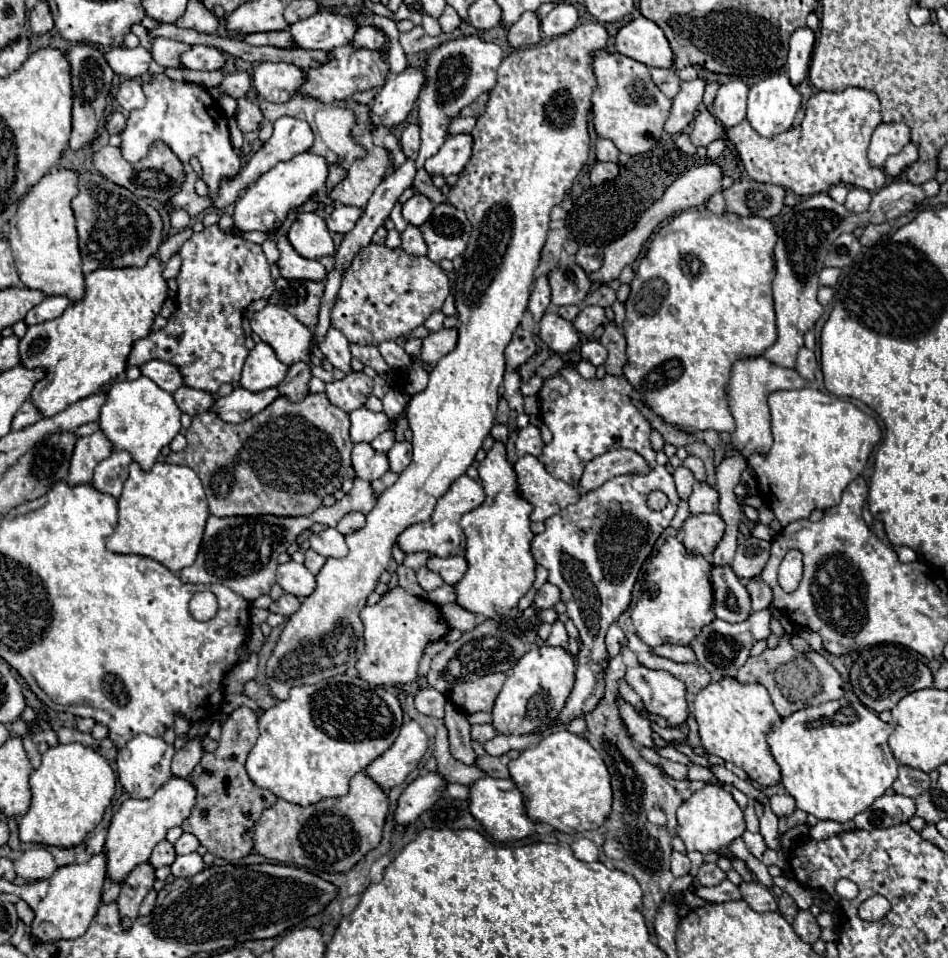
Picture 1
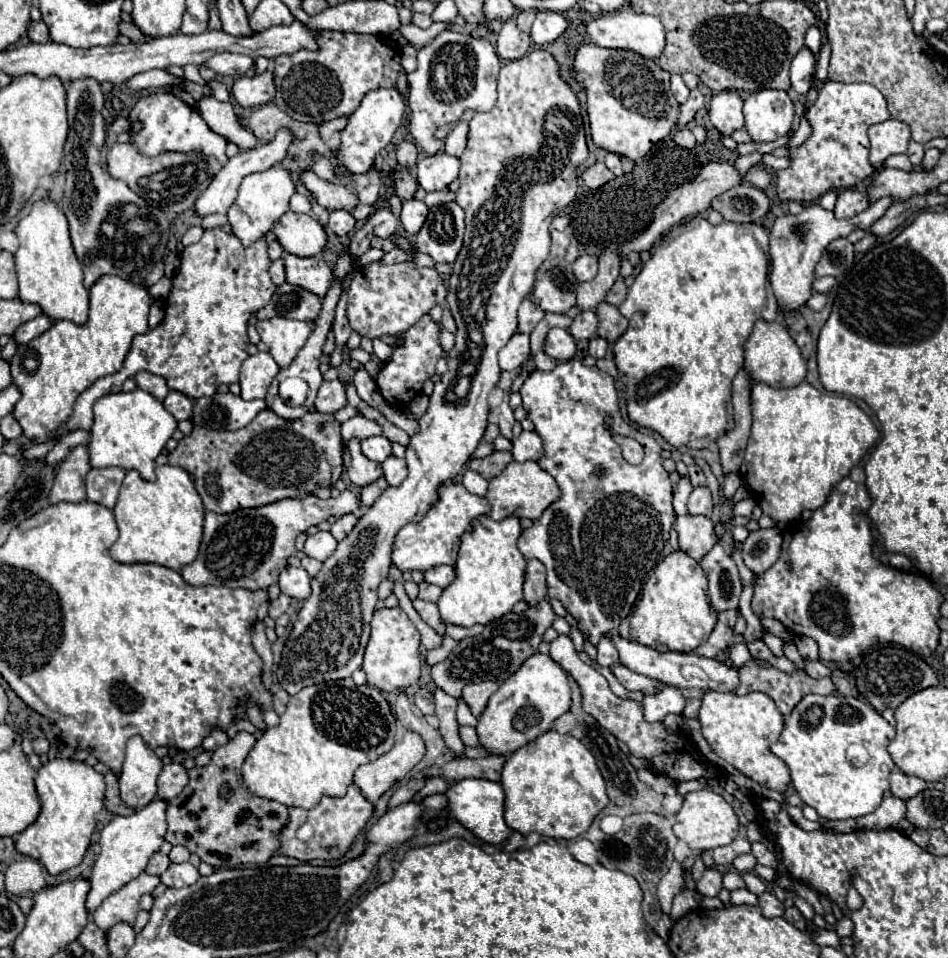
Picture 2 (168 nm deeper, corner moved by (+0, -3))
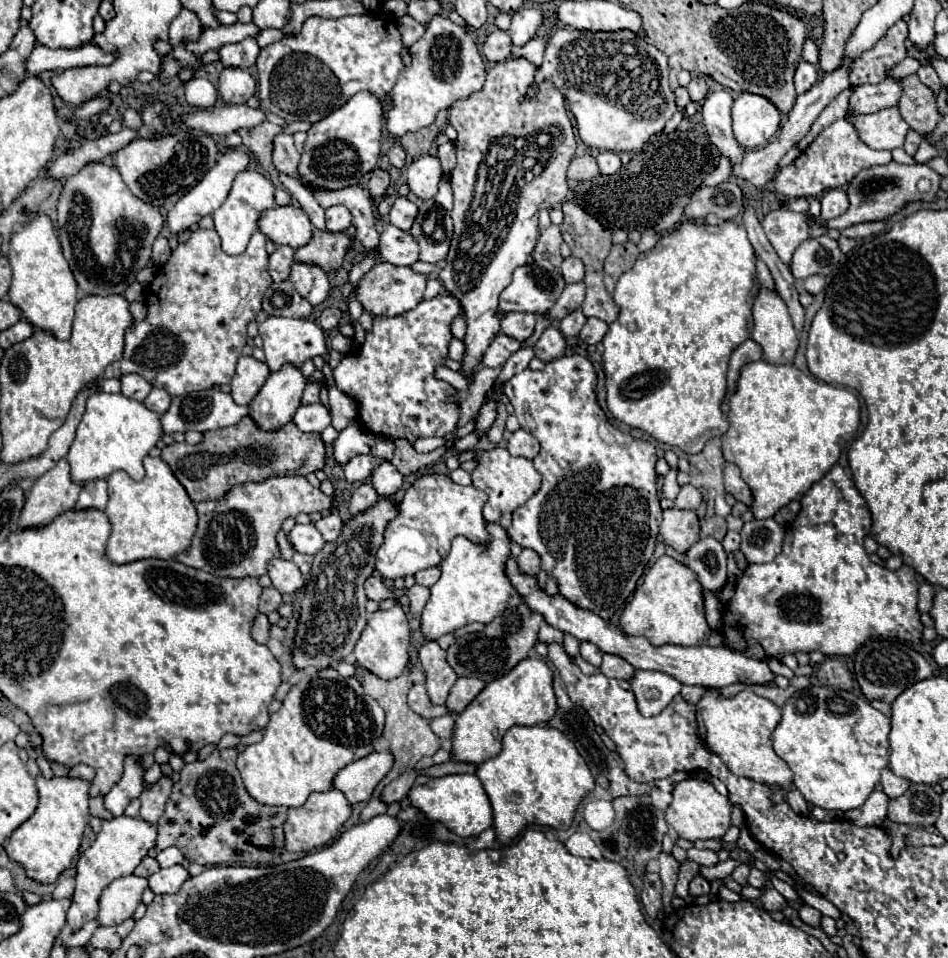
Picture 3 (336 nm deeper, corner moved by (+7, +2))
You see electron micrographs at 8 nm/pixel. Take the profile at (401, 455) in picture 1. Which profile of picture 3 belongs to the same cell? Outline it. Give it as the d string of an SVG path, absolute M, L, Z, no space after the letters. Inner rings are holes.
M383 461L371 475L371 483L381 497L391 497L403 485L403 475L391 461Z

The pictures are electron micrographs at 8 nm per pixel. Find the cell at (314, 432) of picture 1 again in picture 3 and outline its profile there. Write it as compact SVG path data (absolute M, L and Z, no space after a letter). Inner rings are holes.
M249 415L237 425L203 433L203 441L197 445L171 443L161 451L161 459L173 469L193 503L215 501L225 497L235 485L247 481L265 481L267 477L299 475L307 461L307 453L325 453L321 433L303 433L293 421L275 431L263 431Z

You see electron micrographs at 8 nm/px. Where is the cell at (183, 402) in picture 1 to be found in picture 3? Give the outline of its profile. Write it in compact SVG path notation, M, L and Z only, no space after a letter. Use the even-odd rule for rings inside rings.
M153 387L153 391L149 393L149 397L143 401L149 409L157 411L159 415L163 415L169 405L171 405L171 395L165 391L165 389L159 389L159 387Z

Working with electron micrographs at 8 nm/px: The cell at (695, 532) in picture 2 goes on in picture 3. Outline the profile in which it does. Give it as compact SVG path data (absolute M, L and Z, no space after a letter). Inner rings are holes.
M665 509L659 533L663 535L663 541L677 553L685 553L691 545L695 545L695 541L701 539L699 517L695 515L695 511Z

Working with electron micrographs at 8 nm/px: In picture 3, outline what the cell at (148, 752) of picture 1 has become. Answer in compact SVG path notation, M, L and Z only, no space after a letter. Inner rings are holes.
M127 755L125 763L123 763L123 777L119 779L119 783L105 795L105 807L117 817L123 815L123 809L131 803L131 799L139 797L143 791L143 775L145 769L141 765L141 757L135 755Z

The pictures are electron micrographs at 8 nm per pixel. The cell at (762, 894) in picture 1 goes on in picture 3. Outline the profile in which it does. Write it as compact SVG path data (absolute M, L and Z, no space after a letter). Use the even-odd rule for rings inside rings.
M763 889L763 895L759 897L759 903L765 911L779 911L787 905L787 901L775 889Z

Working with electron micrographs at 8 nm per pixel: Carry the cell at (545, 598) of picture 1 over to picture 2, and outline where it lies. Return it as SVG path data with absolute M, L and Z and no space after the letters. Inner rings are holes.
M542 600L538 606L528 608L522 614L530 622L530 626L502 628L502 618L498 618L498 620L486 624L484 632L480 636L458 642L456 648L452 650L452 654L444 662L432 666L432 678L434 678L436 686L446 690L446 694L450 694L454 698L460 698L462 688L470 682L490 682L492 680L496 684L502 684L506 678L510 678L524 664L524 660L528 656L536 654L536 648L542 642L542 634L546 632L546 628L552 626L552 622L556 618L548 600Z

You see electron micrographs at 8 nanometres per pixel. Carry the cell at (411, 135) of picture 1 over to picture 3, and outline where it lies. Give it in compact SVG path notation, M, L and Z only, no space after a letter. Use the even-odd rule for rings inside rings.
M393 145L387 151L387 155L389 155L389 161L391 161L393 167L397 167L397 169L403 169L405 167L405 149L401 145Z

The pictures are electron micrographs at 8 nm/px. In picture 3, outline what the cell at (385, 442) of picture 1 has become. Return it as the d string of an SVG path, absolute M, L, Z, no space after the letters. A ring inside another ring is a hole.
M351 423L335 439L333 457L337 463L345 465L355 455L371 453L373 445L375 445L375 435L371 431L367 431L361 423Z

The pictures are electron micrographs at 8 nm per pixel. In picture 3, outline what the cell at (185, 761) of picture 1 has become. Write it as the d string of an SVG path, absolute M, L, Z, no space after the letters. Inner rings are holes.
M161 775L161 779L157 783L153 783L149 789L145 789L141 793L141 811L139 817L149 821L149 823L157 823L157 819L163 815L163 807L171 795L173 789L173 781L167 775Z

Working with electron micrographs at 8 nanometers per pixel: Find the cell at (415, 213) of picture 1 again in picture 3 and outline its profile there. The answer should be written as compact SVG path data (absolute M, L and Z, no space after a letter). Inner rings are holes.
M397 197L389 211L389 221L399 229L409 231L411 221L415 221L415 213L417 213L417 205L413 201L409 201L407 197Z

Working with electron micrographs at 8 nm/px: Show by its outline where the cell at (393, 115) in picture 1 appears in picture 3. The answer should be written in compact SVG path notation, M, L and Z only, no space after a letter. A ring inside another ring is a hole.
M367 91L355 93L341 109L333 111L307 133L305 153L301 155L299 173L303 183L311 183L323 189L341 189L357 185L379 161L381 155L381 129L383 129L383 105L379 97Z

